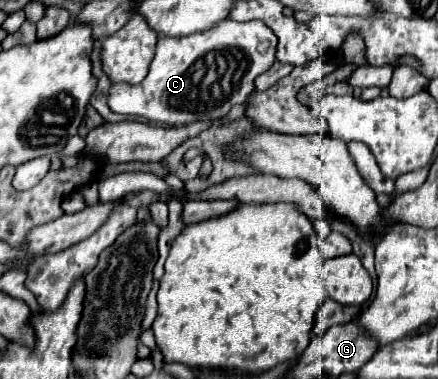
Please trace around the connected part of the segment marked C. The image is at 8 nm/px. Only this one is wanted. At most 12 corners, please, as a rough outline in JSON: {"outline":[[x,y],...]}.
{"outline":[[263,21],[159,37],[107,105],[171,127],[217,121],[275,63]]}

